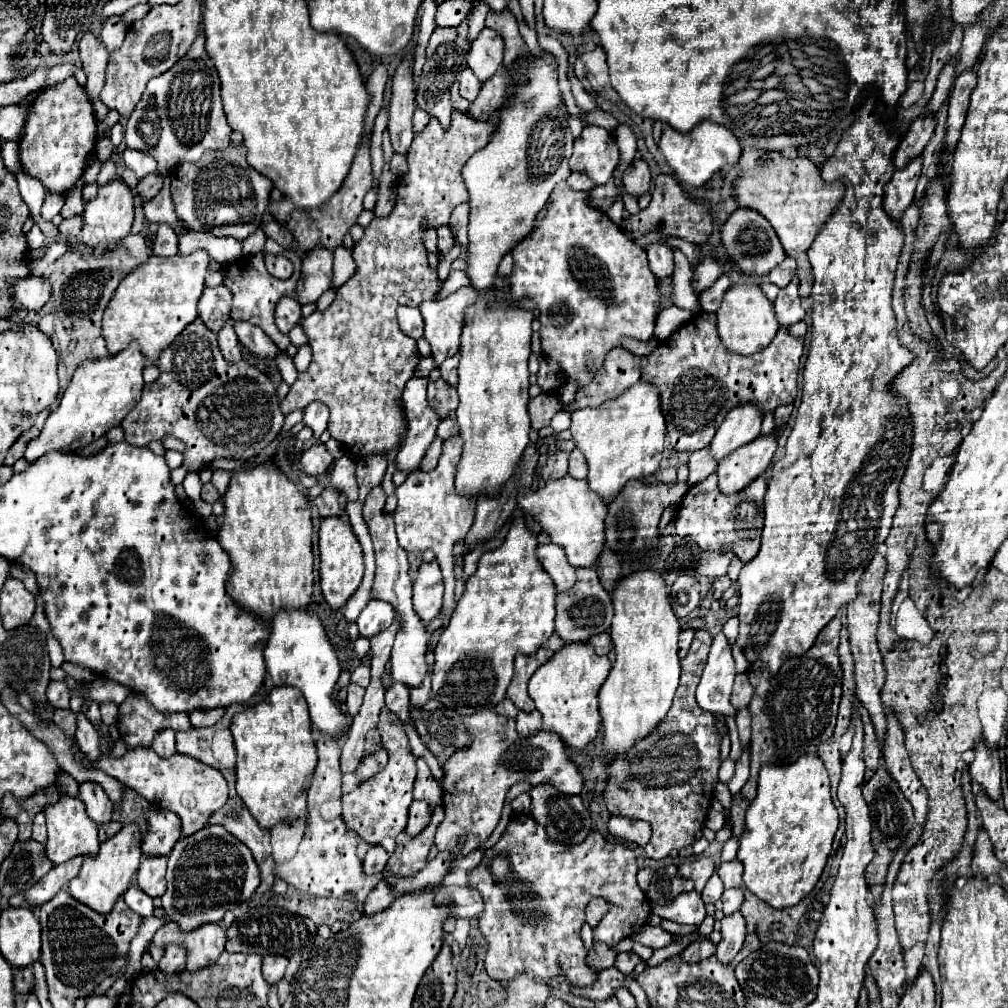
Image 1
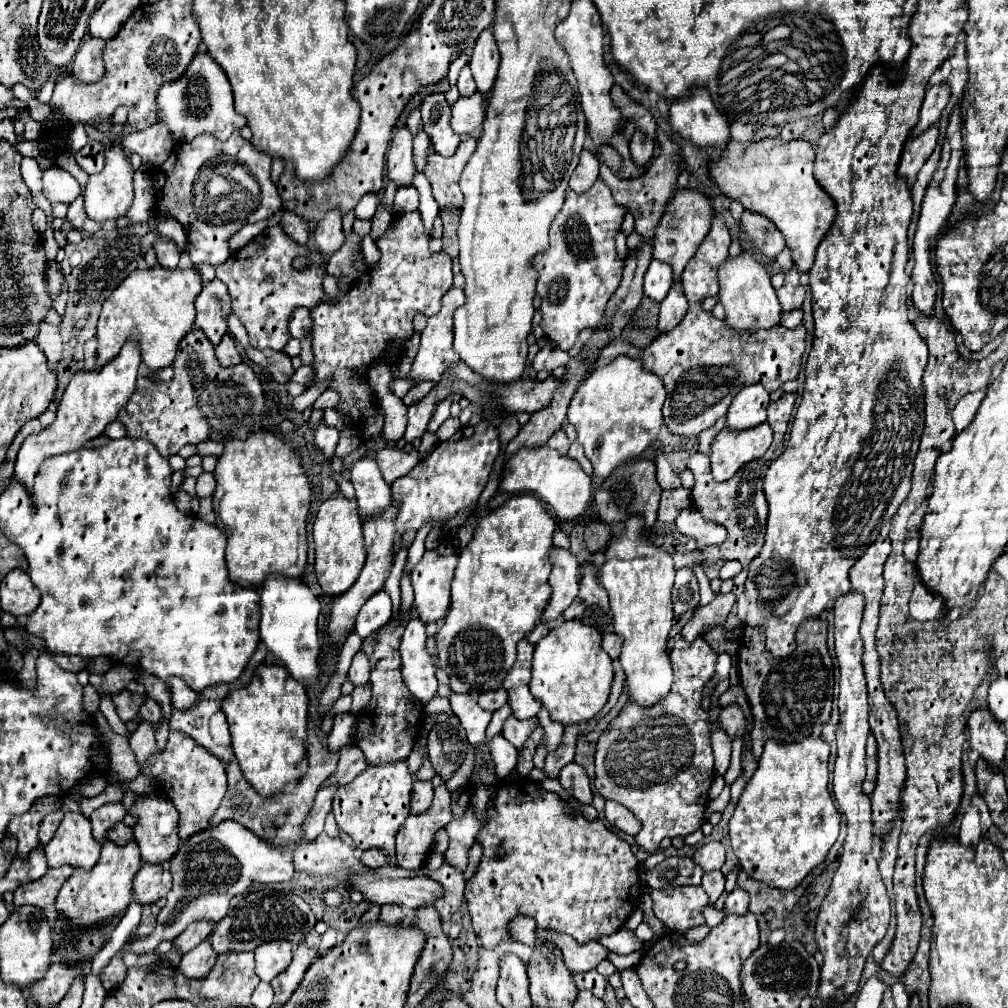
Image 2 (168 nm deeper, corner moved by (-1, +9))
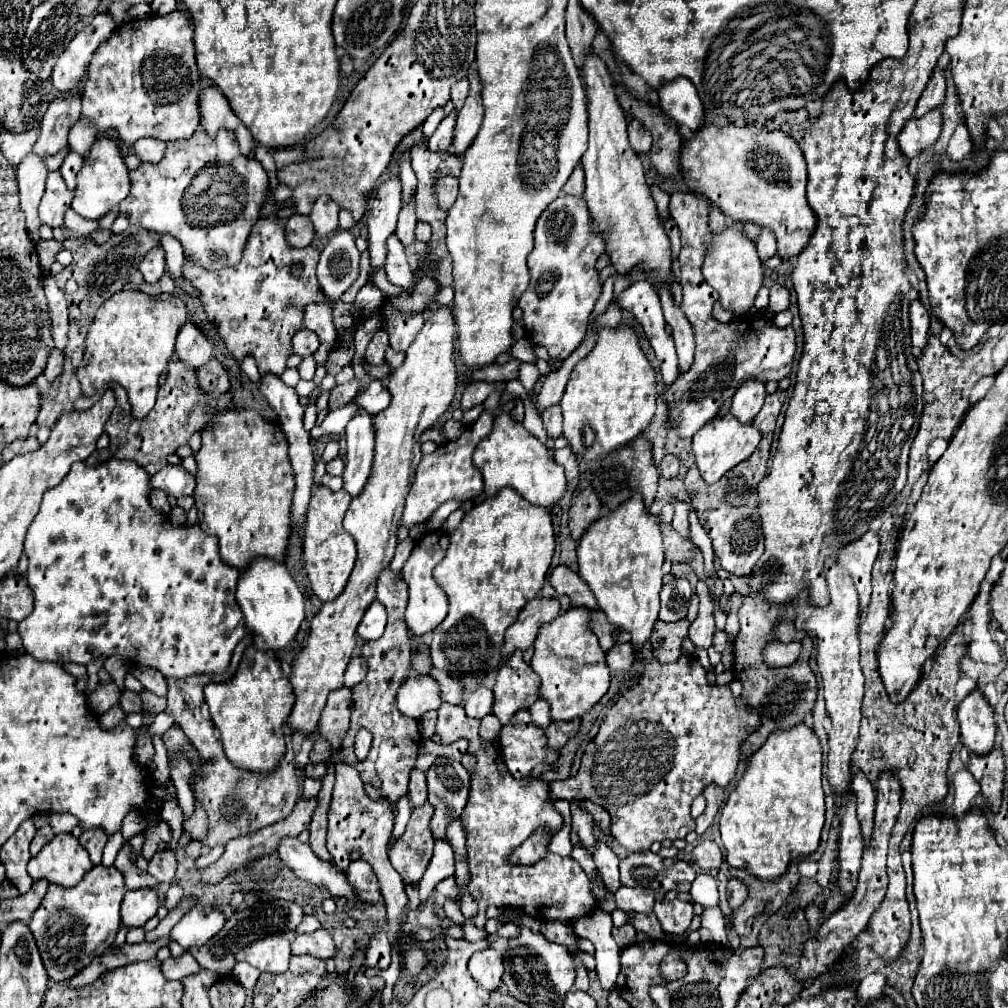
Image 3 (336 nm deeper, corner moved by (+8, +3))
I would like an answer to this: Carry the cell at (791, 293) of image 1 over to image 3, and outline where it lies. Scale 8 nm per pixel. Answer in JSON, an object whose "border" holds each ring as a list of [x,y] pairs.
{"border":[[[774,284],[770,288],[770,306],[768,306],[768,310],[772,314],[778,314],[782,310],[788,310],[788,304],[790,304],[788,290],[784,286],[780,286],[780,284]]]}

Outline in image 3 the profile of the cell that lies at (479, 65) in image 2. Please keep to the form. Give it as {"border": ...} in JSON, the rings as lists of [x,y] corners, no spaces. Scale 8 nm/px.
{"border":[[[472,74],[468,80],[470,80],[470,94],[466,98],[464,108],[458,112],[456,128],[454,128],[454,142],[452,142],[454,154],[458,158],[462,158],[466,148],[474,142],[474,138],[480,130],[482,118],[484,118],[484,108],[482,108],[482,100],[480,100],[480,80],[476,74]]]}

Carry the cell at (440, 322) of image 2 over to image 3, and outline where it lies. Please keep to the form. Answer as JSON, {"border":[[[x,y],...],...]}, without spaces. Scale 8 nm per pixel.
{"border":[[[438,308],[424,324],[424,328],[420,330],[420,334],[416,336],[416,340],[410,344],[410,348],[406,350],[406,358],[402,362],[400,368],[396,368],[388,380],[388,392],[392,396],[390,406],[382,412],[378,412],[374,416],[374,430],[376,430],[376,448],[374,448],[374,464],[372,464],[372,472],[370,472],[370,480],[366,482],[364,490],[352,498],[352,504],[344,516],[344,530],[356,540],[358,546],[358,560],[356,566],[352,570],[352,576],[344,588],[344,592],[332,600],[326,602],[320,612],[312,618],[310,624],[310,634],[308,634],[308,642],[302,648],[300,654],[296,654],[294,664],[292,664],[292,674],[290,674],[290,682],[294,686],[294,694],[296,694],[296,704],[292,708],[292,714],[288,718],[288,726],[292,728],[292,732],[300,732],[304,736],[312,736],[318,732],[318,720],[320,720],[320,712],[326,704],[326,698],[332,690],[342,688],[344,686],[344,670],[352,658],[354,646],[356,646],[356,628],[366,612],[366,608],[374,602],[376,598],[376,578],[378,574],[390,564],[394,550],[396,550],[396,530],[400,526],[400,518],[402,518],[402,506],[406,500],[406,494],[410,490],[410,486],[414,484],[414,476],[416,476],[416,468],[420,464],[422,452],[420,452],[420,436],[424,430],[428,430],[432,424],[438,422],[438,418],[450,408],[454,394],[456,394],[456,364],[454,364],[454,342],[456,342],[456,324],[452,318],[450,308]]]}

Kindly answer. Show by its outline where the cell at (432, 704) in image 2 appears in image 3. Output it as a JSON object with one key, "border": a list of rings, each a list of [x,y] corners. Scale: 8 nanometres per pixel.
{"border":[[[442,704],[438,708],[438,722],[436,722],[436,734],[440,734],[442,742],[448,740],[458,740],[458,738],[468,738],[468,754],[476,756],[476,768],[470,770],[472,786],[470,786],[470,798],[468,804],[462,812],[462,826],[466,830],[466,854],[468,854],[468,872],[470,872],[470,884],[468,890],[478,902],[478,918],[474,920],[476,928],[484,928],[484,912],[486,906],[518,906],[522,908],[528,916],[538,918],[538,920],[562,920],[562,922],[572,922],[574,918],[582,918],[588,912],[596,908],[596,900],[590,888],[590,880],[586,872],[580,868],[580,864],[574,858],[562,858],[558,854],[552,854],[548,850],[546,858],[538,860],[534,866],[512,866],[508,862],[508,856],[516,846],[522,844],[542,822],[550,828],[552,834],[556,834],[562,828],[562,816],[558,810],[554,810],[550,798],[548,798],[548,784],[542,784],[540,780],[534,778],[522,778],[516,780],[508,774],[506,764],[502,762],[502,754],[498,752],[498,742],[484,742],[478,734],[480,720],[468,718],[462,706],[452,706],[452,704]]]}

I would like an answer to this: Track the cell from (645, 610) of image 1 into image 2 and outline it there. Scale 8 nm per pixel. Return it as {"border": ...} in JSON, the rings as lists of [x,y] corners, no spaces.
{"border":[[[639,520],[627,522],[625,532],[613,538],[605,550],[605,556],[607,562],[603,568],[599,568],[597,576],[609,594],[615,634],[623,638],[623,650],[619,656],[625,672],[623,692],[627,692],[629,702],[647,708],[661,702],[673,684],[673,666],[669,660],[667,640],[673,626],[671,588],[675,566],[667,552],[657,550],[647,542]]]}

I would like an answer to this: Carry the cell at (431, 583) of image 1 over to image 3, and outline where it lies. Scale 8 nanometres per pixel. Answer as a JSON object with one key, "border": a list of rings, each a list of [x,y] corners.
{"border":[[[434,530],[432,534],[428,532],[414,546],[408,562],[402,568],[402,576],[408,584],[408,594],[410,594],[408,608],[406,608],[406,626],[414,636],[422,636],[426,632],[432,632],[448,614],[448,598],[432,576],[432,570],[444,558],[446,548],[448,548],[448,534],[444,534],[444,530]]]}

